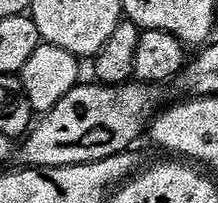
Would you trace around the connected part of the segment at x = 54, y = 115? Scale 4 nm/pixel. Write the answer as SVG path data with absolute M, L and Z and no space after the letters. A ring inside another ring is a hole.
M77 84L76 87L66 96L62 96L62 100L58 100L58 104L54 109L49 110L31 127L30 133L23 139L22 145L19 147L18 158L21 158L23 165L28 168L39 168L42 166L77 166L78 164L90 164L98 160L106 160L115 154L123 154L133 149L132 145L140 138L140 133L149 129L150 123L154 115L161 109L160 90L161 87L156 84L125 84L122 86L105 86L103 84L91 84L92 86L84 86L85 84Z

